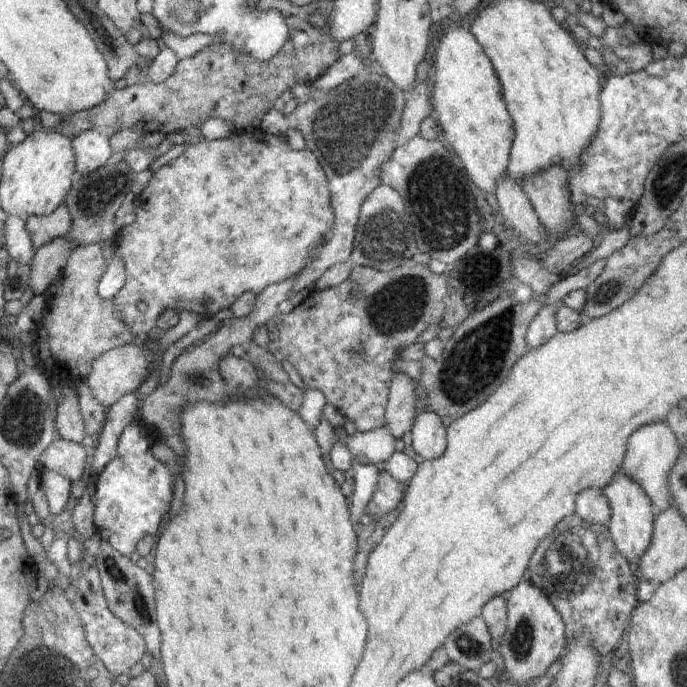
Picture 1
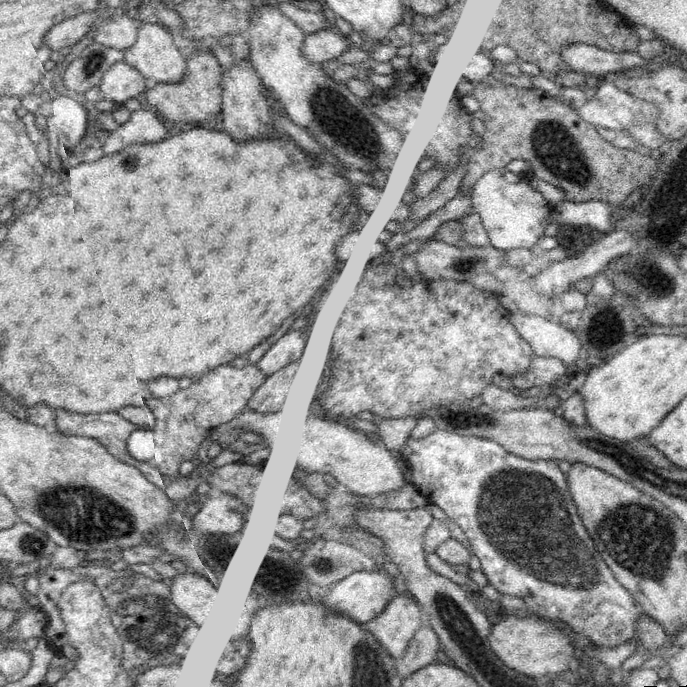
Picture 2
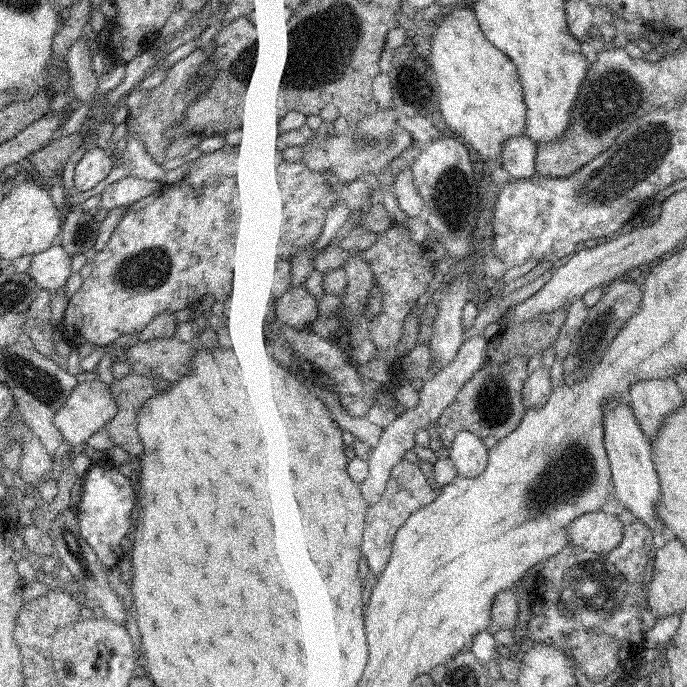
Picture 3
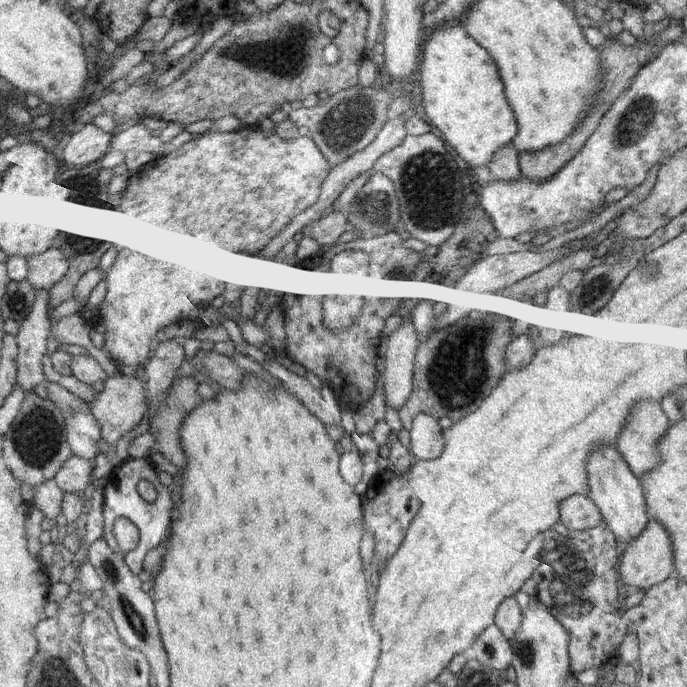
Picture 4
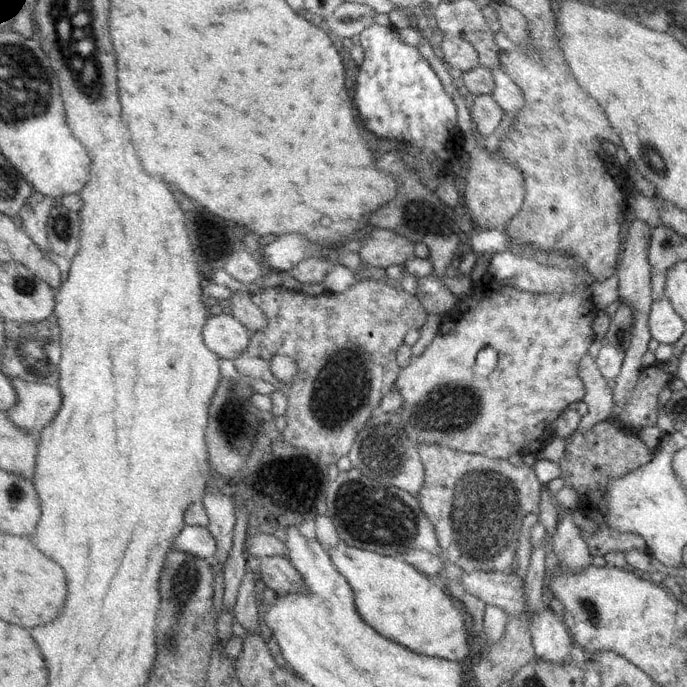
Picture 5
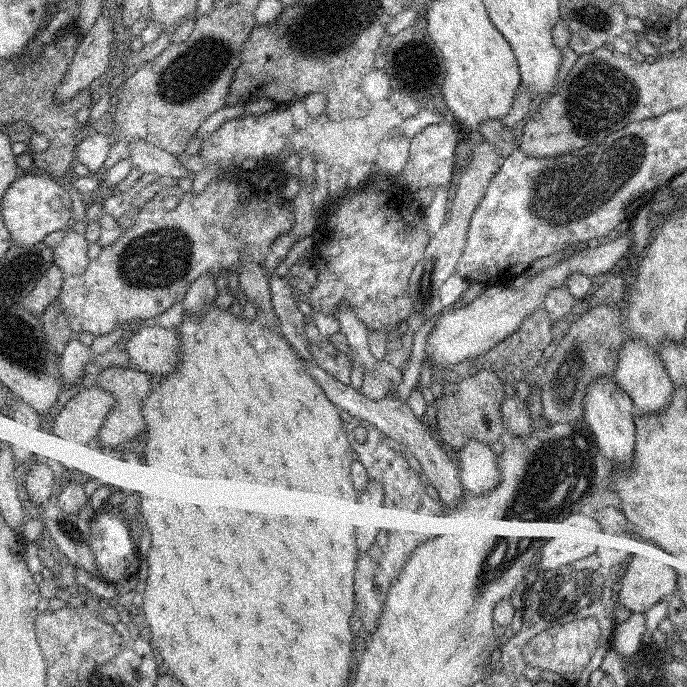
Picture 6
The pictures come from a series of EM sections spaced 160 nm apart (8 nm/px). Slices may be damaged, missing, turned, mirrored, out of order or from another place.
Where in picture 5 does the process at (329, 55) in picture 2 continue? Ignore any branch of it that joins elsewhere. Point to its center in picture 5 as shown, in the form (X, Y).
(666, 248)

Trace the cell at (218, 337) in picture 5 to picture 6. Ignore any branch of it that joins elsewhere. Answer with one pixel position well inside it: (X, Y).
(479, 467)

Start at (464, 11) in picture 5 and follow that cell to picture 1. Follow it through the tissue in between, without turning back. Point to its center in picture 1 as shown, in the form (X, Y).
(56, 489)

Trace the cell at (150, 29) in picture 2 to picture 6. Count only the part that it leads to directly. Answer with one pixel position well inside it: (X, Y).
(82, 419)

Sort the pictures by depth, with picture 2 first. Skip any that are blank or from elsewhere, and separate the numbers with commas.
2, 6, 3, 4, 1, 5

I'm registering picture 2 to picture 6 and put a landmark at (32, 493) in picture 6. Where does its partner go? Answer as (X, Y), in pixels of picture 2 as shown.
(116, 36)

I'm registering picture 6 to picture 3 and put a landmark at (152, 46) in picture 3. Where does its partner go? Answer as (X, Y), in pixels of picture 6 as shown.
(149, 20)

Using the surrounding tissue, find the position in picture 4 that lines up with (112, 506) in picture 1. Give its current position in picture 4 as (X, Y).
(121, 520)

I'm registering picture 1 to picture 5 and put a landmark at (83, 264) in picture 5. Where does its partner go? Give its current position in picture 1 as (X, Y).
(466, 589)

